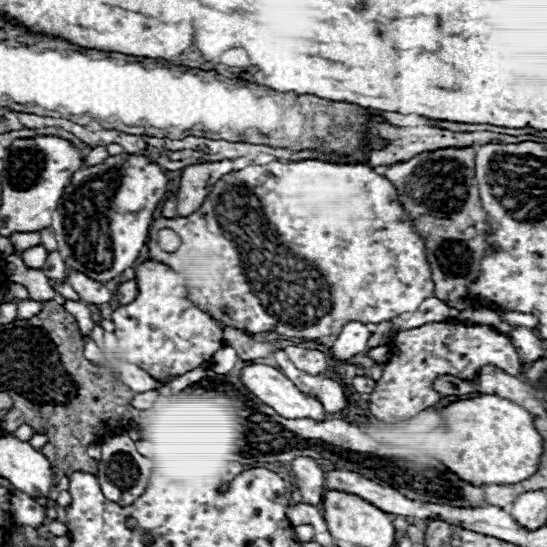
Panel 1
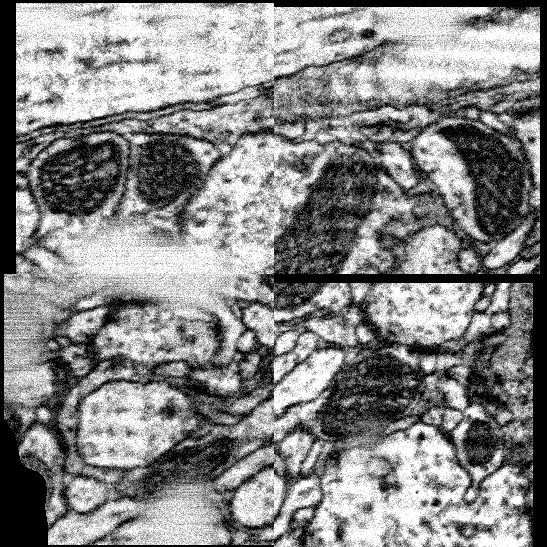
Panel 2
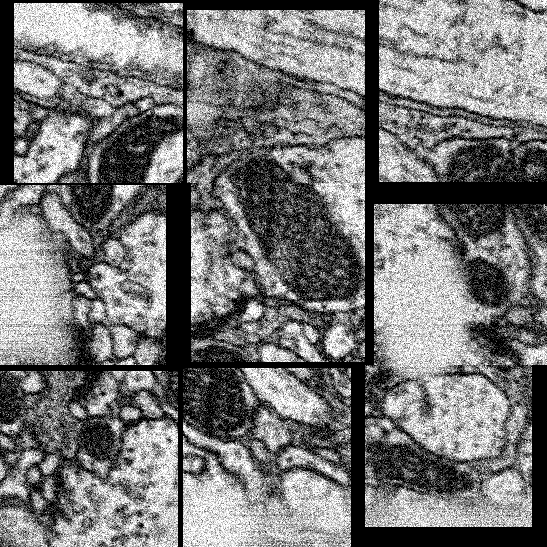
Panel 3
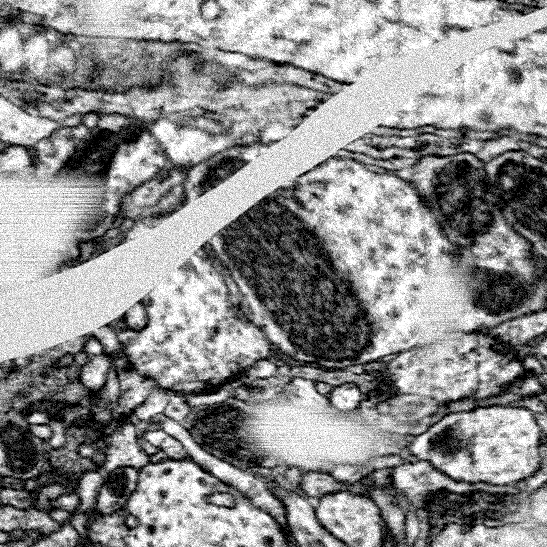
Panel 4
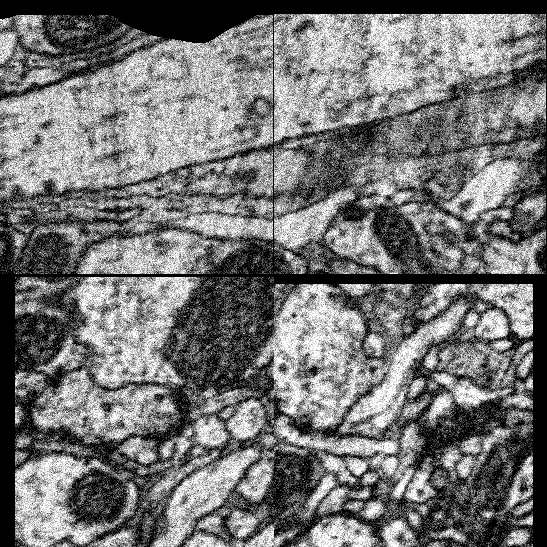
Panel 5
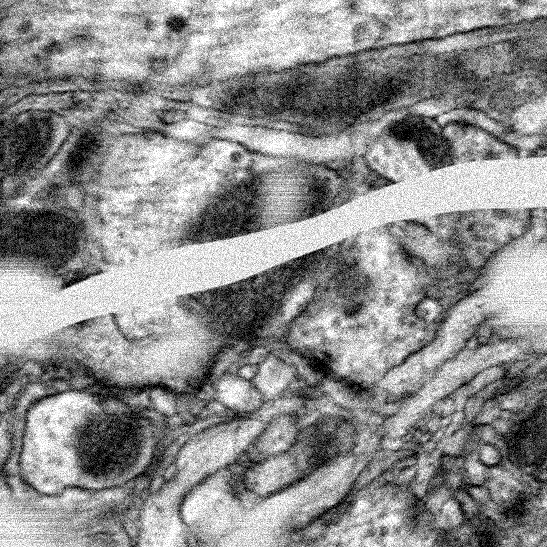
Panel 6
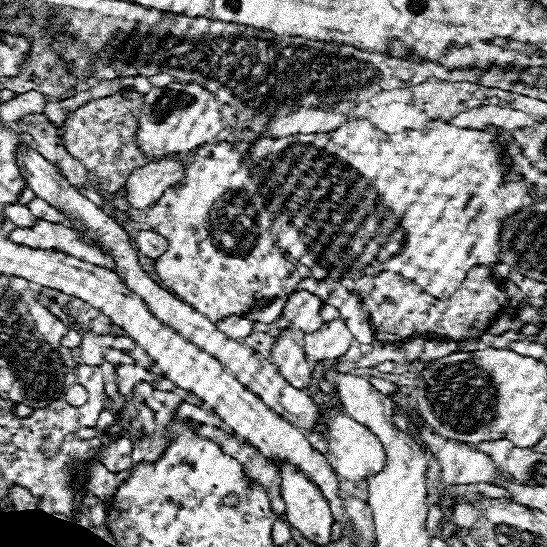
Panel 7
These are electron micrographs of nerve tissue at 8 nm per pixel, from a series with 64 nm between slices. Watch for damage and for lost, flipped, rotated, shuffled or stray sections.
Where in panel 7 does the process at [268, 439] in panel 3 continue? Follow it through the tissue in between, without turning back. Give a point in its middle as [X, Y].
[288, 359]

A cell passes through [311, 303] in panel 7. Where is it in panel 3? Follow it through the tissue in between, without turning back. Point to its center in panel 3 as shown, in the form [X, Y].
[291, 338]

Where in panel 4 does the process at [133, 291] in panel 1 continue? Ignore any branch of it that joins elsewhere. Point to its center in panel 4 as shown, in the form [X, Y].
[136, 319]

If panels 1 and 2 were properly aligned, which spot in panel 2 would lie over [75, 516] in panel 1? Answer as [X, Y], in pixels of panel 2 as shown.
[527, 482]

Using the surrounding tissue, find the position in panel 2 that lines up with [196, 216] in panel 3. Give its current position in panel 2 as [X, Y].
[414, 225]

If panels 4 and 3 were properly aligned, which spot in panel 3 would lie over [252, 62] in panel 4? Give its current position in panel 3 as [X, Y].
[303, 80]

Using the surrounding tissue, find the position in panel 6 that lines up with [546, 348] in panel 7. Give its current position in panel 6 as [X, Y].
[29, 384]

